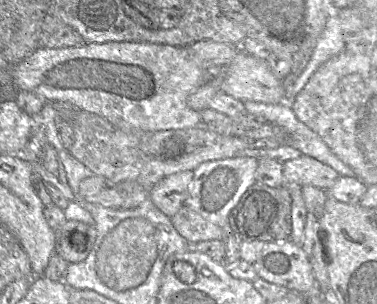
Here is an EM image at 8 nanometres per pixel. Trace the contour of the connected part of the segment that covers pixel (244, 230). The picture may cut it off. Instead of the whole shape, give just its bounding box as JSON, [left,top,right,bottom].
[226,183,292,242]

